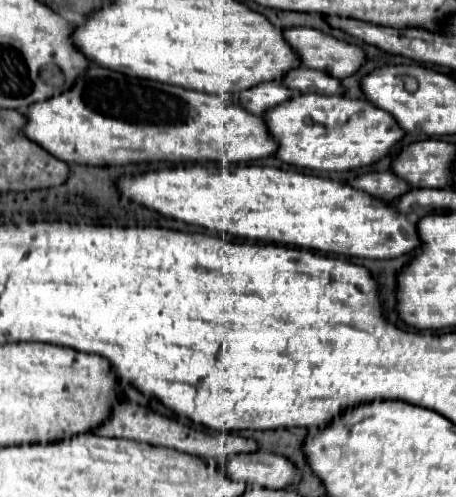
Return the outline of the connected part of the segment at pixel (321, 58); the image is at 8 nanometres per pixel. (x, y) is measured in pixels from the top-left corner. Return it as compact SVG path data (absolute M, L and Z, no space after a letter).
M293 27L283 29L283 35L305 67L325 71L335 79L351 77L365 63L365 51L361 47L325 35L317 29Z

